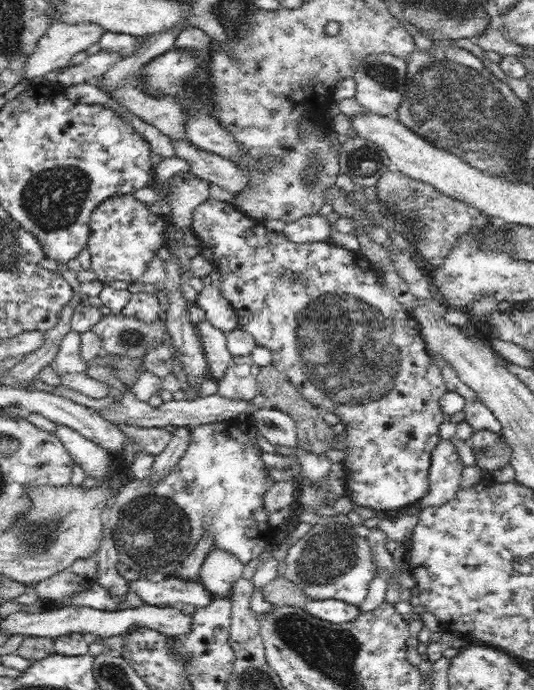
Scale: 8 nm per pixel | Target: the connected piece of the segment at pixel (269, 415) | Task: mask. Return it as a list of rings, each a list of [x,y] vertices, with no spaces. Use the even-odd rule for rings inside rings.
[[[266,406],[258,415],[250,418],[252,424],[270,444],[295,448],[298,446],[297,426],[284,411]]]

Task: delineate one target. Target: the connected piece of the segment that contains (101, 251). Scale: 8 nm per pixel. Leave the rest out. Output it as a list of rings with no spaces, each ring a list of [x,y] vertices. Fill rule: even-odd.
[[[132,194],[108,199],[98,205],[92,211],[89,225],[87,250],[92,258],[90,266],[103,284],[114,280],[136,283],[158,250],[167,244],[166,219],[153,215],[150,207],[132,198]]]

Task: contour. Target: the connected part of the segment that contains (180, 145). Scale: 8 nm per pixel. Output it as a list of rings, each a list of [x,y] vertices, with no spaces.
[[[187,139],[172,140],[174,154],[185,161],[188,161],[189,172],[220,188],[231,192],[234,196],[240,194],[248,182],[250,175],[234,163],[219,154],[212,154],[198,146],[195,146]]]

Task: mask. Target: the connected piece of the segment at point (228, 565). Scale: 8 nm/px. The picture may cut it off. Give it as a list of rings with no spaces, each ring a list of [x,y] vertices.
[[[214,548],[204,558],[199,581],[212,596],[229,597],[233,584],[242,578],[244,566],[235,554]]]

